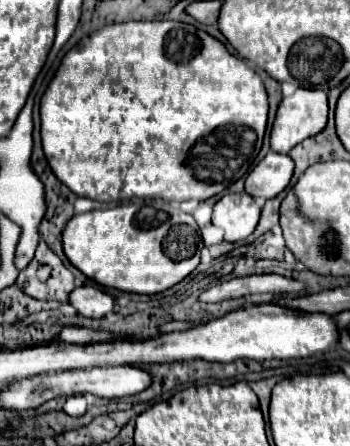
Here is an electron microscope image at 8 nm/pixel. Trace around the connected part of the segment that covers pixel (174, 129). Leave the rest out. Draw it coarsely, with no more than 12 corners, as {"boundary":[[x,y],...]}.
{"boundary":[[111,24],[41,98],[77,196],[207,200],[269,96],[223,42]]}

